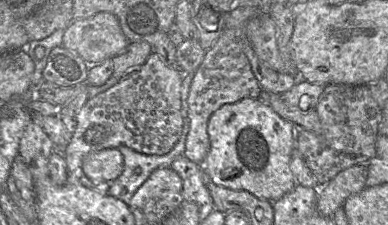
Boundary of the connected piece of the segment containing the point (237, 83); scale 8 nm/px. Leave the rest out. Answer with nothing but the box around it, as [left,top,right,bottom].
[183,27,260,164]

